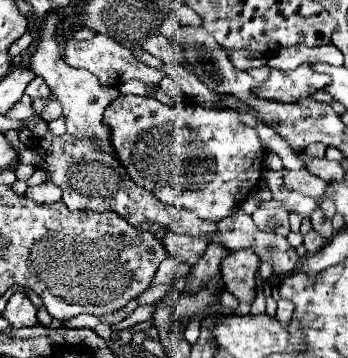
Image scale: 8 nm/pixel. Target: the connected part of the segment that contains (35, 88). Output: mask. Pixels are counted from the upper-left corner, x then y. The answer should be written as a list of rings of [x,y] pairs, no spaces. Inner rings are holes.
[[[37,76],[29,86],[27,86],[27,90],[25,90],[25,94],[29,94],[33,100],[35,98],[49,98],[49,88],[47,88],[47,84]]]

